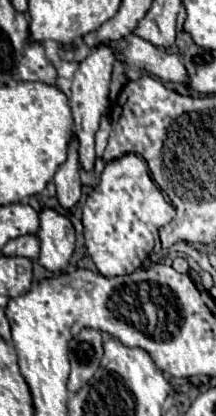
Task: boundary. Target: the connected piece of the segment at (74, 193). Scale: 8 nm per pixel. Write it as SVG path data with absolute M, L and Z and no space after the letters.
M76 139L70 141L68 145L68 159L66 163L62 163L54 175L54 183L56 183L56 197L58 203L68 211L68 215L72 215L76 211L76 205L80 201L82 195L82 185L80 185L80 165L78 165L78 143Z

